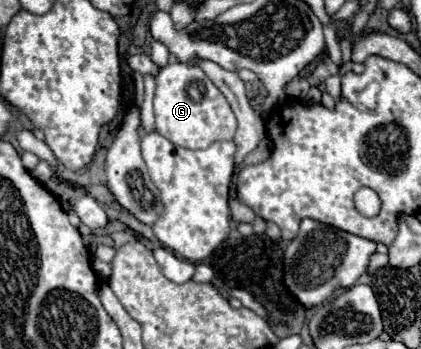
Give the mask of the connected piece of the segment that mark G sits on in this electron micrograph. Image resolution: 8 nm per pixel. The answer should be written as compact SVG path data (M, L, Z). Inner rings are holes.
M170 63L160 69L154 77L154 115L156 131L178 147L186 149L206 149L208 145L224 139L232 139L236 133L236 117L226 101L226 97L216 89L216 85L206 77L198 65Z

